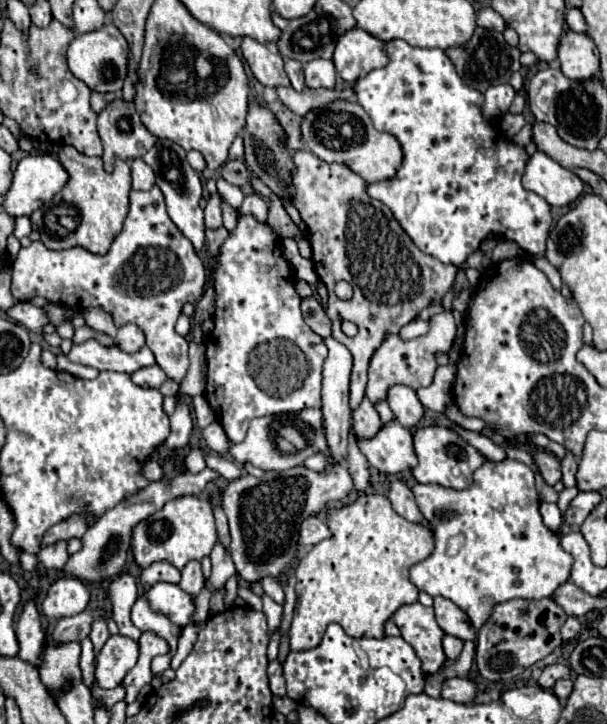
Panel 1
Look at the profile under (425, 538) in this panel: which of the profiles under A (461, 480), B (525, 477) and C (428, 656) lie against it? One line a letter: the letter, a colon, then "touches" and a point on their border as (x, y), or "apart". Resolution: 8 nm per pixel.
A: apart
B: touches (424, 559)
C: touches (403, 605)

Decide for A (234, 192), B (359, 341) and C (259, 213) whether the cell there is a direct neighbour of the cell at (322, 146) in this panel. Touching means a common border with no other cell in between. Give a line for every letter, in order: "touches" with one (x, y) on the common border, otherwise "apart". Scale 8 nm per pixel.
A: apart
B: touches (337, 163)
C: apart

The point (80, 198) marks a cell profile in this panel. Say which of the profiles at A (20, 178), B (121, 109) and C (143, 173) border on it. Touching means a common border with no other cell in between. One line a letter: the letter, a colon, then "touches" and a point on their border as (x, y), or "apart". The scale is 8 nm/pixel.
A: touches (60, 189)
B: touches (113, 164)
C: touches (130, 175)

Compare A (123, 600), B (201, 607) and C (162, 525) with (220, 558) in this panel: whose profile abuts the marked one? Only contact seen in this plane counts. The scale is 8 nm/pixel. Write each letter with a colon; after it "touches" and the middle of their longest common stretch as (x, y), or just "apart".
A: apart
B: touches (208, 589)
C: touches (213, 548)

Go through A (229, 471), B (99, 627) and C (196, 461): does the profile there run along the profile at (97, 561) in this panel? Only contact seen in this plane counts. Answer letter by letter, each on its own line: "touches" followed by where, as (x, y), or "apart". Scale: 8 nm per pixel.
A: touches (215, 470)
B: apart
C: touches (193, 472)

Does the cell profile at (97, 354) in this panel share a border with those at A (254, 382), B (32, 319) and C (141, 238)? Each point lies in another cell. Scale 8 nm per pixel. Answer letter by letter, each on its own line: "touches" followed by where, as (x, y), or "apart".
A: apart
B: apart
C: touches (151, 351)

